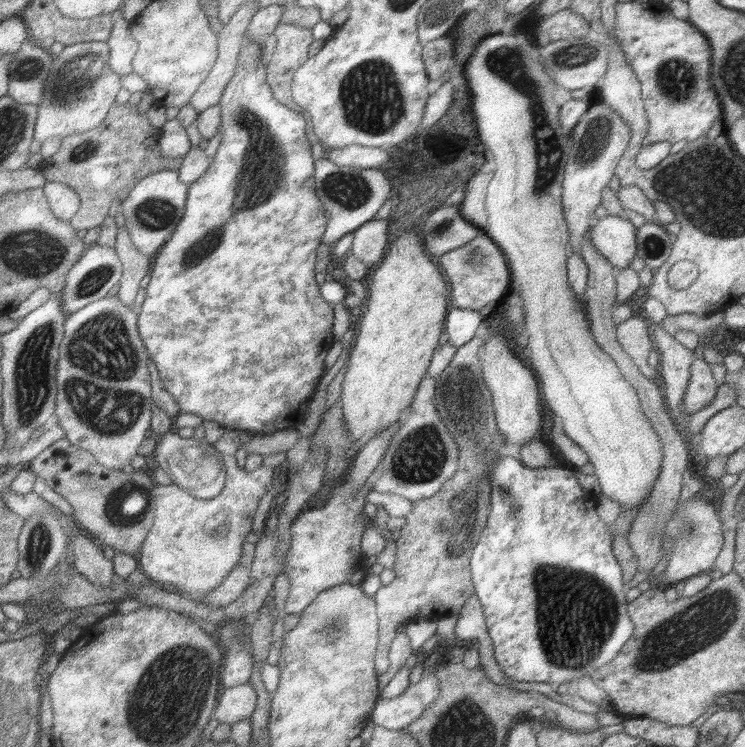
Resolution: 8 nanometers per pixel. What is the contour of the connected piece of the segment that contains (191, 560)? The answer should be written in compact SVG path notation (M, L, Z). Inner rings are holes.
M223 428L221 438L211 448L213 452L219 452L225 462L225 484L221 494L215 498L193 498L193 494L181 492L181 488L177 488L175 482L171 482L169 486L153 488L153 526L137 554L139 570L143 570L143 574L151 582L163 584L195 600L197 594L217 588L239 562L243 540L251 530L253 514L257 510L261 496L265 494L265 484L269 484L273 478L275 468L261 464L261 468L245 472L235 462L237 448L237 430ZM219 516L225 516L223 526L219 524Z

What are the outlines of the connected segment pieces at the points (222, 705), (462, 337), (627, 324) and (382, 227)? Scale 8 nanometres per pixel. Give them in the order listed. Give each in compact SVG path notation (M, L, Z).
M249 680L247 684L235 686L235 688L225 688L217 700L217 706L213 710L213 716L219 720L219 724L235 726L235 722L241 720L251 720L253 712L257 706L257 694L253 692Z
M449 306L445 314L445 328L443 328L449 344L453 344L455 348L461 348L463 344L467 344L479 330L481 320L483 316L479 316L479 312L473 312L469 308Z
M631 316L623 324L617 324L617 340L621 348L631 356L633 364L647 380L657 378L657 368L647 364L647 354L653 350L653 340L649 334L649 320L643 316Z
M371 220L353 232L353 246L349 254L367 266L373 266L383 262L389 246L387 220Z

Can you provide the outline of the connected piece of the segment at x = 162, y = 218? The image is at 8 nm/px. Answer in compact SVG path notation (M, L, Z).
M161 170L147 174L143 180L139 180L125 202L121 204L121 214L125 218L125 230L131 238L131 244L135 250L145 256L153 258L159 254L159 250L165 246L165 242L171 238L173 230L181 222L185 214L185 204L187 204L187 190L189 186L179 182L179 174L171 170Z

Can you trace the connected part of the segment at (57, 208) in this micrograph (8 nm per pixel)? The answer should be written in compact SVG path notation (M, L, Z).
M47 182L43 188L43 194L49 204L51 214L59 222L71 222L71 218L77 214L79 206L81 206L81 200L75 194L75 190L71 190L69 186L63 186L63 184Z

